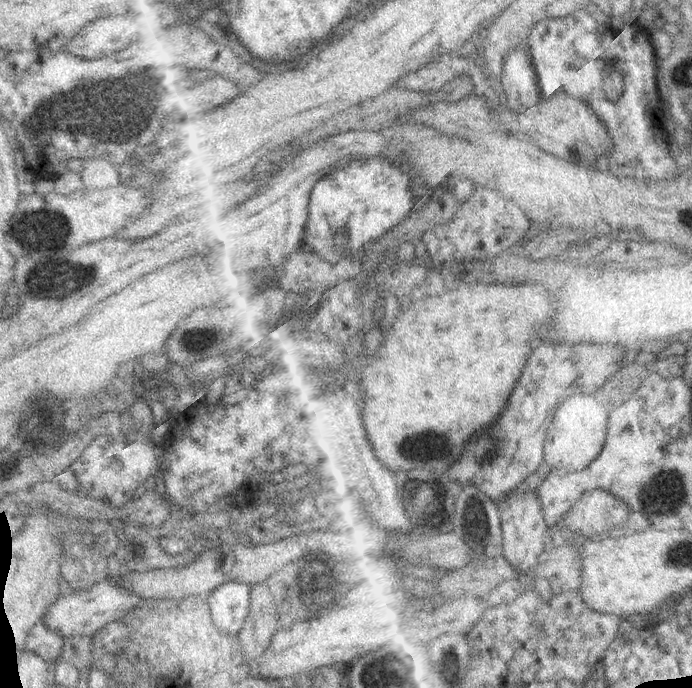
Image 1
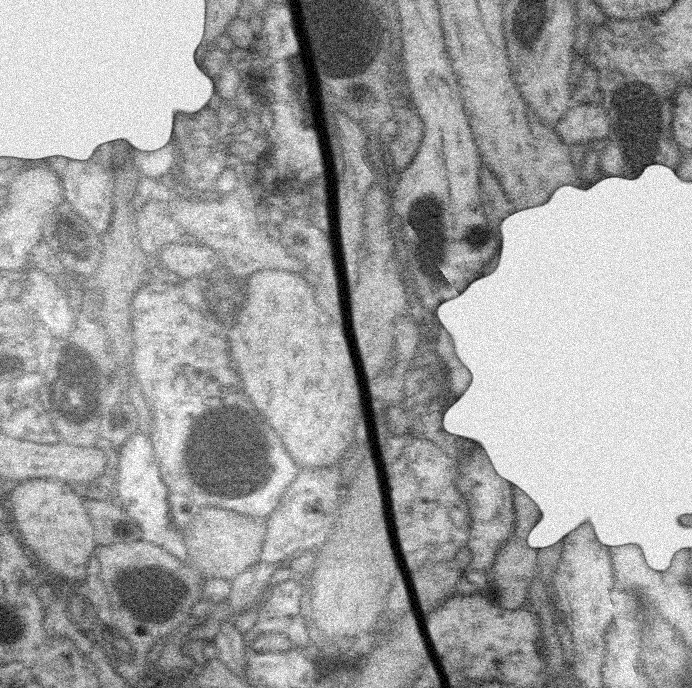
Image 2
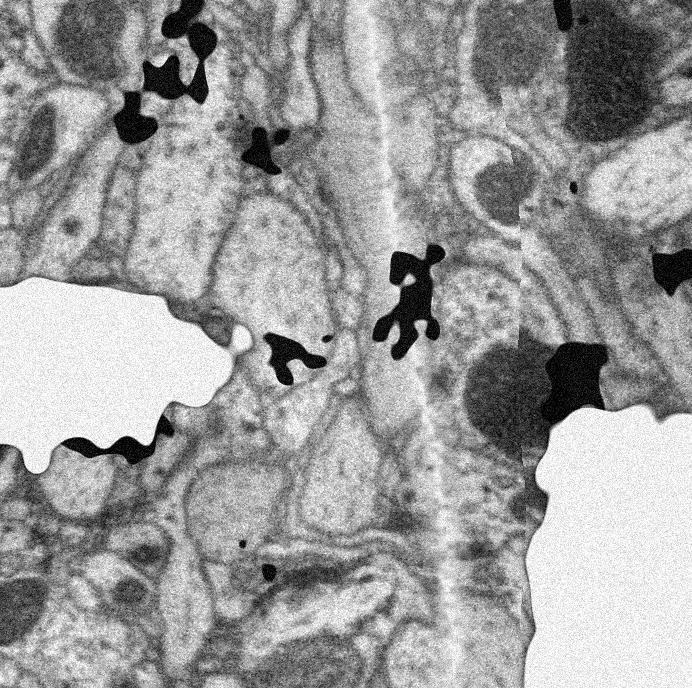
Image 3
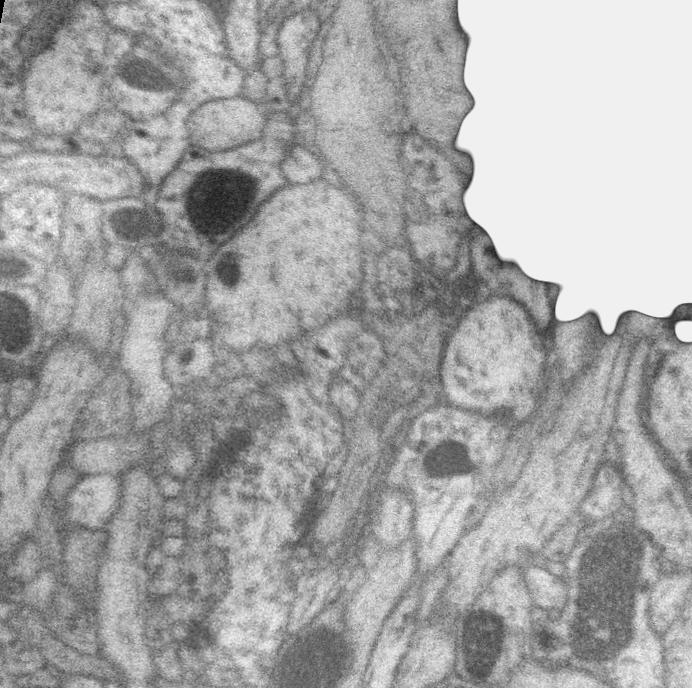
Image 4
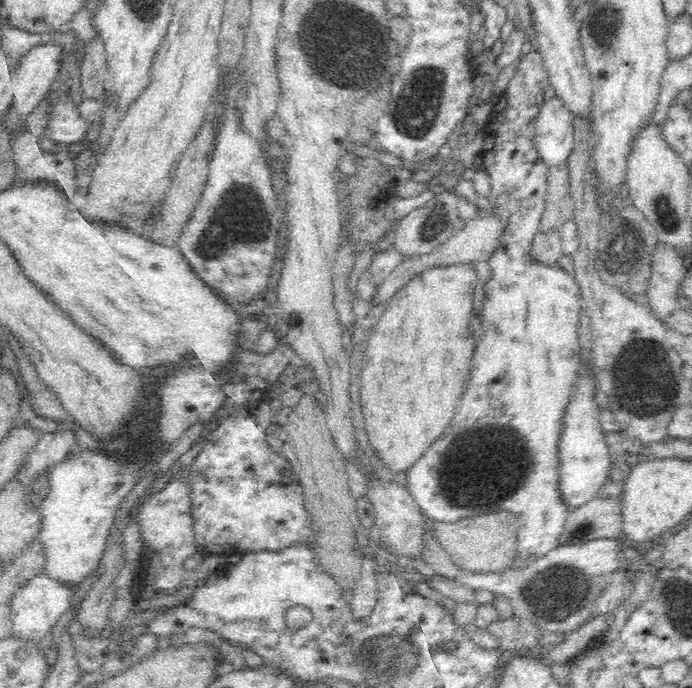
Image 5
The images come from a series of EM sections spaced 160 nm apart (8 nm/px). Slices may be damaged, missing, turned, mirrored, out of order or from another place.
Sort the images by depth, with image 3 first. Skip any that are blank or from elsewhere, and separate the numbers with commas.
3, 5, 2, 4, 1

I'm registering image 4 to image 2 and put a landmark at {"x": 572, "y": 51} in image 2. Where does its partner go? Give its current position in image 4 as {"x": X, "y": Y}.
{"x": 527, "y": 668}

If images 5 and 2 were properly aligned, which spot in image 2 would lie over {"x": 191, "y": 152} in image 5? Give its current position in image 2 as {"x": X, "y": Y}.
{"x": 485, "y": 143}

